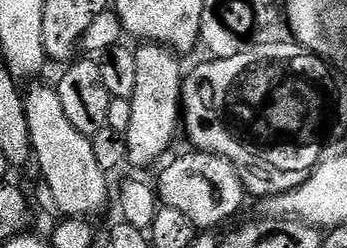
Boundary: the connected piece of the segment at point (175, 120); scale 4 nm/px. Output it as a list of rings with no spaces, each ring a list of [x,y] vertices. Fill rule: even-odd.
[[[143,43],[134,48],[137,61],[137,86],[133,89],[131,108],[133,117],[129,117],[127,130],[127,163],[135,167],[151,167],[171,145],[181,127],[181,88],[185,78],[185,67],[179,64],[180,56],[169,47],[160,47],[157,43]]]

